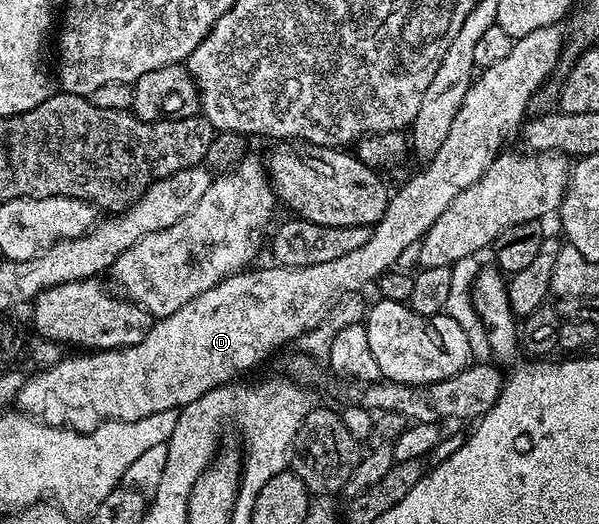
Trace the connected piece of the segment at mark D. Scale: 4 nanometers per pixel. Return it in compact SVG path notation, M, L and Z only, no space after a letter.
M556 24L553 26L546 26L545 28L537 28L537 32L529 32L525 36L521 36L520 38L514 39L514 41L512 41L511 47L509 48L509 56L505 56L505 60L497 60L497 64L489 64L488 66L482 67L482 69L478 71L475 81L471 83L469 92L465 92L465 100L461 100L461 108L457 108L457 117L454 118L453 124L449 127L449 132L447 135L445 135L445 141L442 142L441 148L437 148L437 156L433 156L432 158L430 158L429 161L426 163L426 165L424 165L427 166L424 168L424 170L417 171L416 174L413 175L412 178L409 179L408 182L405 183L404 186L401 187L399 191L396 192L396 194L394 191L394 193L392 193L390 197L388 197L385 216L381 216L381 220L379 222L376 222L375 225L371 227L371 235L369 236L369 240L365 240L365 244L361 244L361 248L356 248L354 252L348 252L346 256L341 256L341 260L329 260L325 264L313 264L312 266L281 266L278 264L270 264L271 266L265 267L264 270L255 270L256 268L248 268L238 274L230 274L228 278L226 278L225 280L221 280L213 288L209 288L209 292L201 292L201 296L193 296L193 300L189 300L189 304L181 304L181 308L177 308L177 312L173 312L169 316L165 316L164 318L152 321L151 327L149 328L149 336L145 336L145 340L141 340L141 344L133 344L132 346L130 346L129 348L125 348L124 350L97 350L94 352L79 352L76 353L79 354L76 356L76 358L71 358L71 356L64 356L57 364L36 369L34 371L35 375L32 376L31 374L30 377L26 379L26 382L24 383L22 388L20 388L20 392L18 394L18 399L17 399L18 409L22 411L22 413L30 417L39 419L40 422L43 422L47 426L62 426L68 430L80 430L82 434L89 434L91 433L91 431L96 430L98 426L101 425L102 422L132 422L133 420L141 420L145 416L153 416L153 412L165 412L166 410L179 410L185 404L193 404L193 400L197 400L197 396L205 396L205 392L209 392L213 388L217 388L218 386L226 386L229 383L232 383L235 379L238 379L235 378L238 376L238 374L243 374L246 372L246 370L251 370L254 368L254 366L261 365L262 362L265 361L266 358L269 357L271 353L274 352L274 350L281 349L282 346L286 344L286 342L291 342L294 340L294 338L299 338L299 337L300 337L299 339L302 339L304 336L310 334L312 330L316 330L317 327L321 325L323 321L325 321L327 318L331 317L331 315L335 313L337 307L340 304L348 301L348 299L350 299L352 296L358 295L355 293L357 293L358 290L362 288L362 286L367 286L370 284L370 282L372 285L372 283L374 283L377 279L379 279L379 277L381 277L382 274L386 274L388 270L392 269L392 267L394 267L396 263L398 263L395 261L397 261L398 258L401 257L402 254L405 253L406 250L409 249L411 245L412 245L411 246L412 249L412 247L414 247L416 244L422 242L424 236L426 236L426 234L429 232L429 228L433 228L433 224L437 220L437 216L441 216L441 212L445 212L445 208L449 208L449 204L453 204L453 200L457 200L457 196L461 196L461 192L465 192L465 188L469 188L469 184L477 184L477 180L481 180L481 176L489 168L489 164L493 164L493 160L495 159L495 157L498 156L499 153L501 153L501 151L504 149L503 141L505 141L506 138L509 137L510 134L514 132L514 130L516 133L516 130L520 127L520 124L524 121L524 119L528 117L527 105L529 104L529 100L531 99L532 96L534 96L534 94L538 94L539 91L543 89L543 84L544 82L546 82L547 77L549 77L549 75L554 72L555 66L559 63L559 54L560 52L563 51L564 37L565 37L565 30L562 25Z

